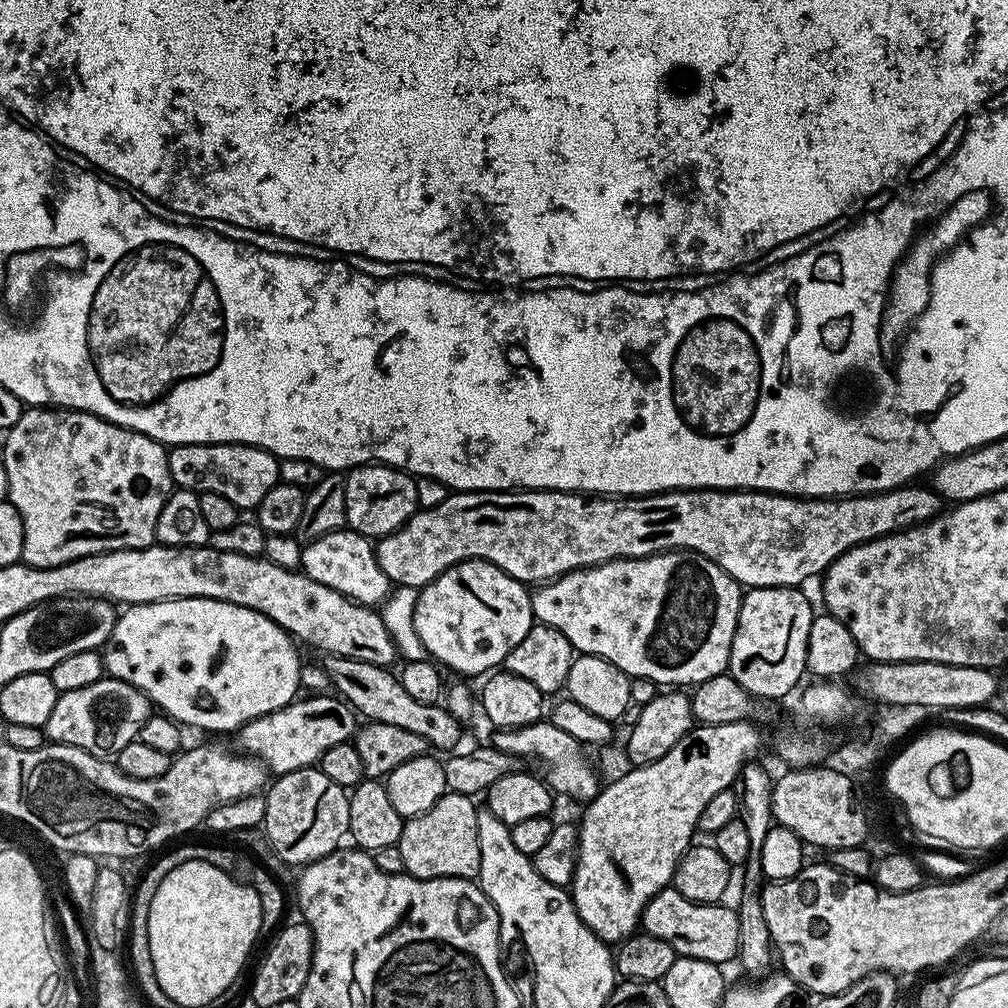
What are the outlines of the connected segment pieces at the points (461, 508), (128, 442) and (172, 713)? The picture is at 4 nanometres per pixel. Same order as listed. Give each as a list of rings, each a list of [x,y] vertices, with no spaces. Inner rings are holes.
[[[904,485],[903,488],[894,488],[886,492],[860,493],[857,496],[845,497],[795,497],[784,496],[778,492],[721,490],[718,488],[685,488],[678,492],[656,492],[652,496],[622,496],[619,498],[601,496],[599,494],[589,498],[587,495],[578,492],[549,492],[547,490],[456,492],[455,494],[449,494],[440,505],[417,510],[401,528],[379,537],[375,541],[374,547],[378,558],[378,566],[382,566],[386,578],[391,580],[393,585],[410,586],[417,590],[425,588],[431,580],[438,578],[438,574],[442,574],[450,566],[460,564],[464,560],[485,560],[494,566],[498,566],[503,572],[510,574],[525,585],[536,586],[541,582],[555,580],[556,577],[564,576],[568,572],[573,572],[579,568],[589,568],[595,564],[605,564],[611,560],[652,556],[656,552],[671,552],[673,550],[697,552],[706,558],[710,558],[710,562],[714,562],[722,570],[726,570],[726,574],[730,574],[730,578],[734,578],[736,583],[745,589],[799,587],[803,585],[802,582],[806,581],[807,578],[812,578],[816,575],[816,577],[819,577],[826,572],[833,561],[837,560],[846,550],[852,549],[854,545],[876,540],[880,536],[887,536],[892,531],[900,531],[914,524],[922,524],[927,520],[931,520],[933,516],[939,515],[942,508],[940,494],[931,487],[925,486],[925,488],[922,488],[918,485]]]
[[[28,406],[21,411],[18,422],[7,429],[4,440],[4,456],[2,462],[6,466],[6,478],[10,478],[8,500],[18,510],[24,527],[23,563],[31,568],[53,568],[66,562],[74,562],[78,558],[97,556],[103,552],[117,552],[127,548],[149,548],[156,543],[156,527],[158,514],[162,514],[162,506],[166,498],[174,491],[172,475],[168,469],[168,448],[159,440],[150,438],[141,432],[118,426],[114,422],[102,419],[92,412],[80,412],[77,408],[57,408],[55,406]]]
[[[182,598],[181,600],[159,600],[149,604],[129,604],[117,615],[116,624],[112,633],[108,635],[107,642],[102,649],[104,671],[113,680],[121,680],[146,694],[148,699],[163,715],[172,717],[177,724],[192,728],[201,728],[204,732],[235,733],[246,722],[259,716],[265,716],[297,699],[300,688],[300,656],[296,653],[297,645],[293,637],[289,636],[273,620],[266,618],[261,612],[250,610],[246,606],[238,606],[230,602],[222,602],[214,598]]]

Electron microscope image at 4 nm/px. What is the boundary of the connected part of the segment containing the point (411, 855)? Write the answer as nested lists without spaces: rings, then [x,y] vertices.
[[[445,792],[430,810],[405,819],[400,835],[404,872],[419,880],[433,880],[457,876],[460,880],[472,880],[480,874],[478,854],[477,801],[457,792]]]

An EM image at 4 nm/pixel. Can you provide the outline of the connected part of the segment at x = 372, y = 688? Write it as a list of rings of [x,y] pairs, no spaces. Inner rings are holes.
[[[328,656],[325,659],[324,668],[332,679],[332,684],[337,688],[335,691],[365,721],[386,722],[390,726],[402,726],[402,730],[411,730],[426,738],[428,744],[433,748],[457,747],[456,739],[460,736],[461,721],[450,714],[447,707],[440,704],[423,704],[415,700],[406,686],[402,686],[399,675],[391,667],[383,664],[371,664],[370,662],[358,662],[354,658],[342,658],[341,656]]]

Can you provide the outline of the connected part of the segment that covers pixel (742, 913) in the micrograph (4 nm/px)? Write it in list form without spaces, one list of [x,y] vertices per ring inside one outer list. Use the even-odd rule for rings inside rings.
[[[757,762],[744,765],[737,774],[733,784],[735,794],[737,817],[749,832],[750,851],[746,862],[742,865],[742,880],[740,882],[740,898],[736,913],[738,922],[738,965],[748,978],[763,978],[774,968],[774,945],[770,938],[770,930],[766,926],[765,910],[762,908],[761,894],[764,891],[765,878],[762,870],[762,843],[766,834],[773,827],[772,818],[772,786],[773,779],[767,770]],[[773,964],[773,968],[772,968]]]

